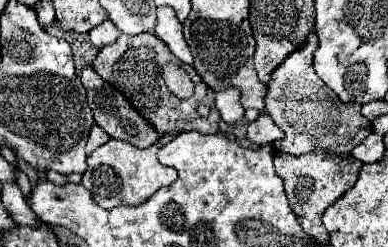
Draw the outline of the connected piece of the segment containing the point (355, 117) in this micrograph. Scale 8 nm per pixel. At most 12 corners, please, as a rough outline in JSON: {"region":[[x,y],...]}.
{"region":[[318,36],[272,72],[274,148],[350,154],[370,132],[358,104],[318,78]]}

